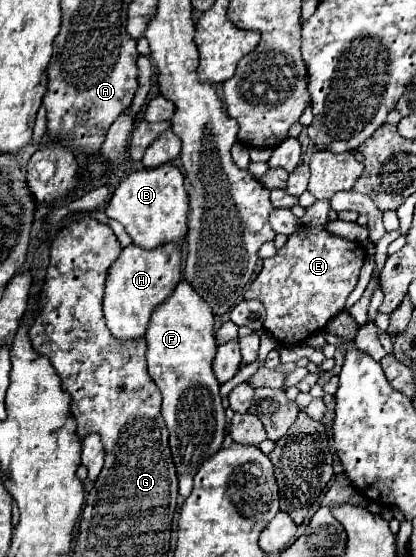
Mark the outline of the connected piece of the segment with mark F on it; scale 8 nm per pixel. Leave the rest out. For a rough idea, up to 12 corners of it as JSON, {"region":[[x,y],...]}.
{"region":[[180,281],[144,335],[178,473],[220,449],[214,313]]}

